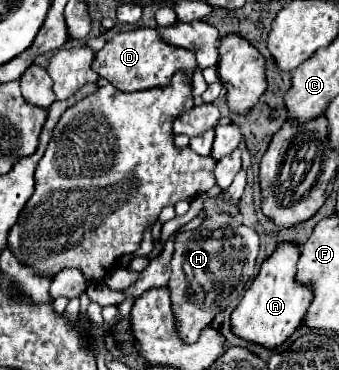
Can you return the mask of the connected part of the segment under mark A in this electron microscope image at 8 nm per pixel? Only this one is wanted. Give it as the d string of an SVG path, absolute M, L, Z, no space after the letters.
M280 243L270 259L262 263L262 269L250 289L244 293L240 305L234 309L230 327L232 333L244 341L276 349L288 341L288 337L302 325L302 319L312 303L312 289L296 283L296 261L300 249L292 243Z

